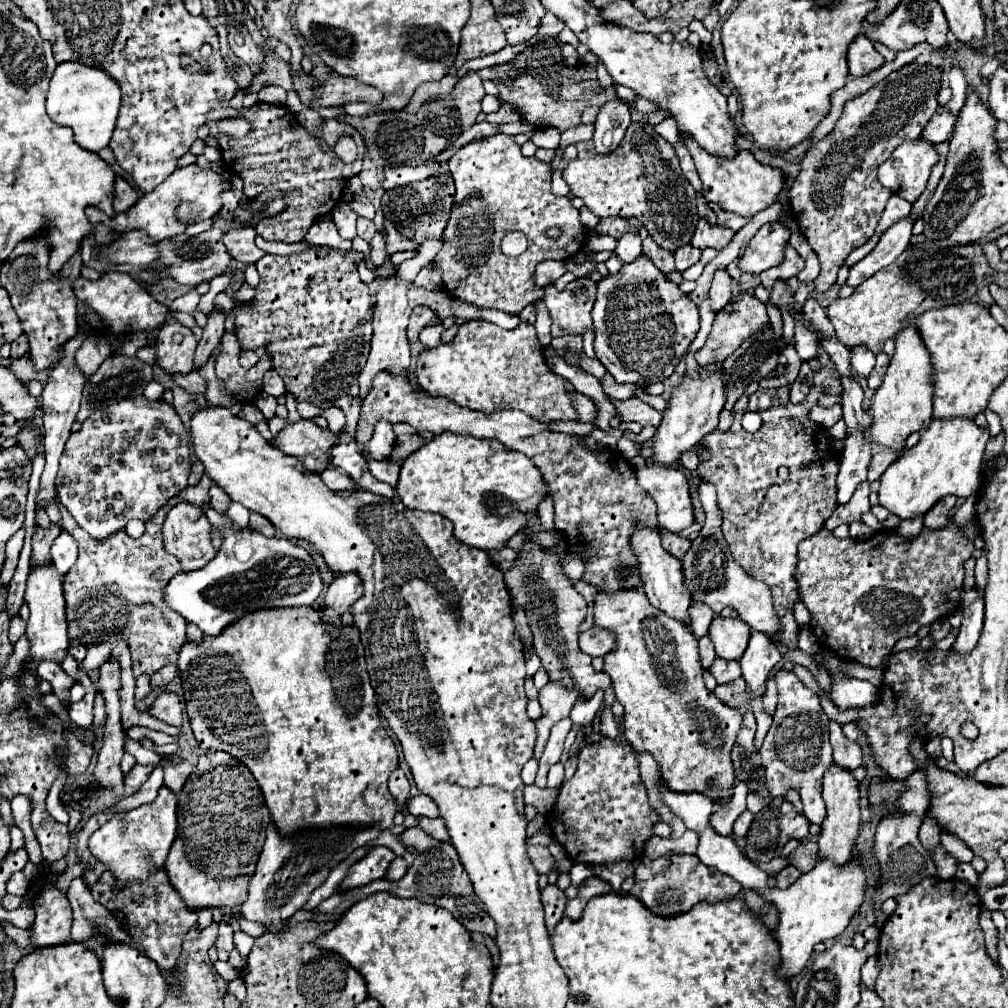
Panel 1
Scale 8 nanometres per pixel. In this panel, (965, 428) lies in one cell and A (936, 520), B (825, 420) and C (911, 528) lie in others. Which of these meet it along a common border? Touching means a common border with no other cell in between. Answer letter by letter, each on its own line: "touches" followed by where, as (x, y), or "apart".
A: touches (939, 499)
B: apart
C: touches (911, 517)

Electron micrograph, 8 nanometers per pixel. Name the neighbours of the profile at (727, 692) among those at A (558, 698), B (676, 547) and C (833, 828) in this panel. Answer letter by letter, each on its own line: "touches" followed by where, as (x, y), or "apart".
A: apart
B: apart
C: apart

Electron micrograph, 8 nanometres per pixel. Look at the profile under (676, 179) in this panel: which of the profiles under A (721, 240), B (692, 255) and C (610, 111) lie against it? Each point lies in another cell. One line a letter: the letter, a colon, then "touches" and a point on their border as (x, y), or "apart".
A: touches (694, 230)
B: touches (680, 246)
C: touches (612, 150)

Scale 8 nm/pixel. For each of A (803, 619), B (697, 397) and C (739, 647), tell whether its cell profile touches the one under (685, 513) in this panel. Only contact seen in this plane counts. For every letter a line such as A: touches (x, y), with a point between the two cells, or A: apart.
A: apart
B: touches (662, 464)
C: apart

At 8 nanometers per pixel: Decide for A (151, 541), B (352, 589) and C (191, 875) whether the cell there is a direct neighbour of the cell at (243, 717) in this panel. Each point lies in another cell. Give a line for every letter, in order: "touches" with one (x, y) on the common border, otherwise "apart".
A: touches (179, 651)
B: touches (326, 620)
C: touches (251, 774)

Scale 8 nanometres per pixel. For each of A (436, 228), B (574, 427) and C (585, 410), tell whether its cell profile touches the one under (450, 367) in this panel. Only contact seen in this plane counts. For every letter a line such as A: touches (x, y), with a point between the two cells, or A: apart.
A: apart
B: touches (561, 420)
C: touches (570, 400)

